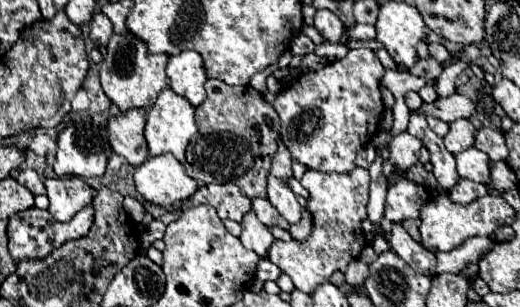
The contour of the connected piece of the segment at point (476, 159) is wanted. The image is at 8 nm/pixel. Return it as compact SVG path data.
M470 147L462 153L456 155L456 165L458 165L458 175L472 179L476 183L484 183L486 187L492 187L492 177L490 177L490 159L486 153L482 153L476 147Z

